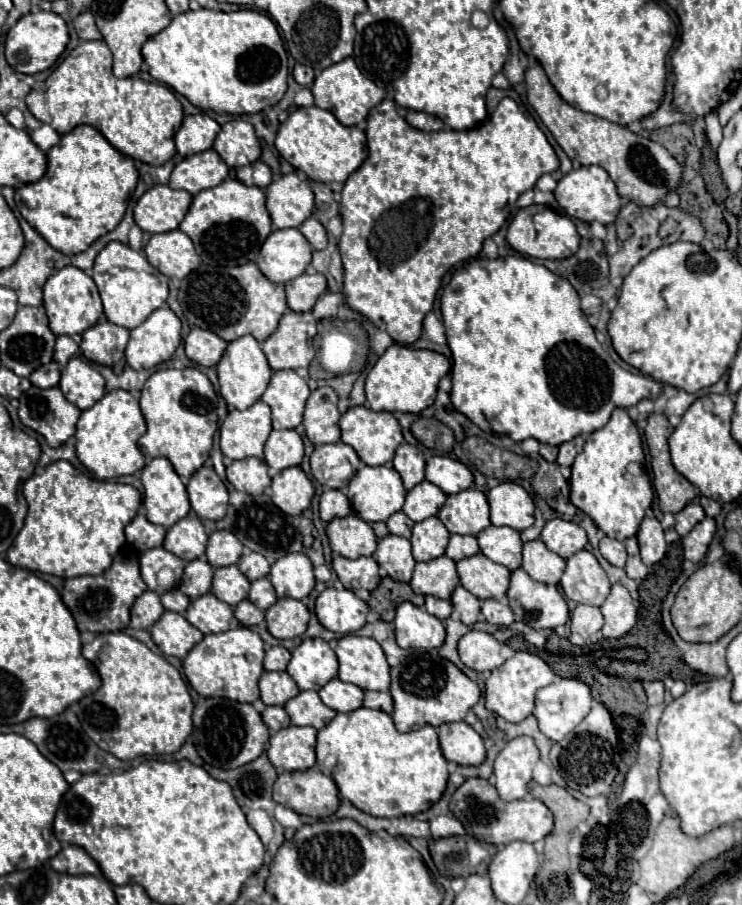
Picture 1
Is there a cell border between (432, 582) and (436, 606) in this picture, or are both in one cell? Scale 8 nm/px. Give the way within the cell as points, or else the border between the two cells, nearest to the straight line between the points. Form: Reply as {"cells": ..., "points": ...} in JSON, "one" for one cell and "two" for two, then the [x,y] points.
{"cells":"two","points":[[425,597],[431,595],[435,596],[435,598],[450,600]]}

